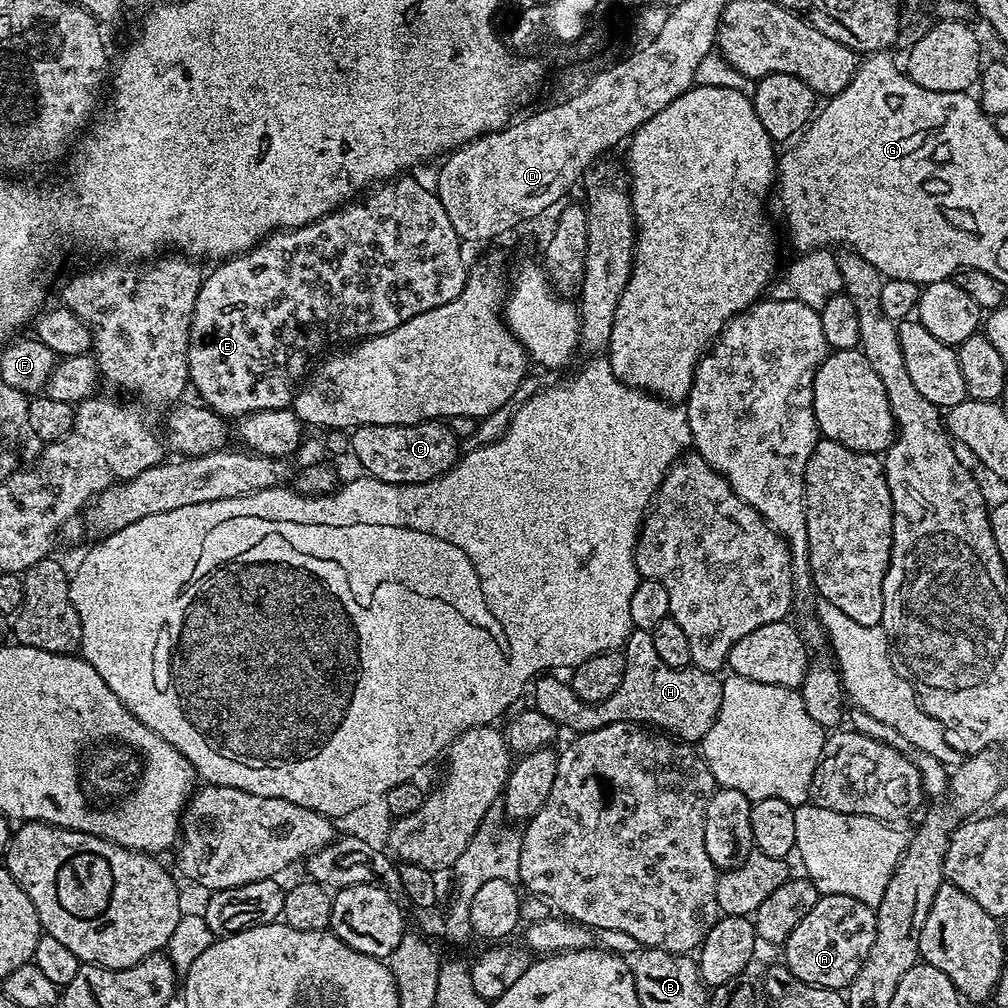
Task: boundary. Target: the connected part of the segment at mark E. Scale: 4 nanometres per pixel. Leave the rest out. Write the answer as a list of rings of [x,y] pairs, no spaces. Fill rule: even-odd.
[[[401,174],[395,180],[389,180],[371,189],[370,194],[361,195],[330,214],[309,224],[303,224],[300,228],[277,230],[272,235],[265,236],[249,252],[217,263],[213,267],[216,269],[209,276],[207,273],[203,277],[190,326],[188,378],[191,387],[200,391],[199,399],[207,407],[225,418],[233,418],[232,416],[243,418],[249,416],[251,412],[289,407],[296,399],[298,385],[309,371],[308,359],[315,352],[320,352],[331,344],[347,345],[349,342],[367,340],[369,336],[381,336],[426,310],[434,310],[434,306],[446,306],[446,302],[454,302],[454,298],[462,294],[464,283],[468,281],[469,265],[464,264],[464,252],[460,247],[462,247],[461,238],[450,222],[450,214],[446,214],[446,206],[442,206],[442,202],[429,185],[427,188],[426,185],[419,184],[412,174]]]

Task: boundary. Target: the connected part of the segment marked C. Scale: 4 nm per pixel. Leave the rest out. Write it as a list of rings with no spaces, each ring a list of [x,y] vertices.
[[[426,420],[423,424],[395,424],[378,426],[367,424],[353,428],[351,455],[365,468],[367,475],[387,484],[425,484],[455,466],[462,452],[461,441],[456,439],[447,423]]]

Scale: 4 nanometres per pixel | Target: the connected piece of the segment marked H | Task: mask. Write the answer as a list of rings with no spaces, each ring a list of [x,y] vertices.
[[[641,628],[630,633],[624,644],[623,653],[626,674],[622,678],[622,686],[618,686],[618,690],[614,690],[614,694],[610,694],[610,698],[606,698],[600,704],[585,704],[582,700],[569,699],[569,704],[564,708],[564,724],[572,731],[572,734],[593,732],[602,726],[610,726],[614,722],[626,722],[627,724],[651,726],[661,733],[685,742],[703,741],[710,726],[714,726],[716,715],[720,709],[722,702],[721,681],[713,673],[703,672],[701,668],[695,666],[686,668],[666,666],[666,662],[662,662],[662,658],[658,658],[658,654],[654,650],[652,633]]]

